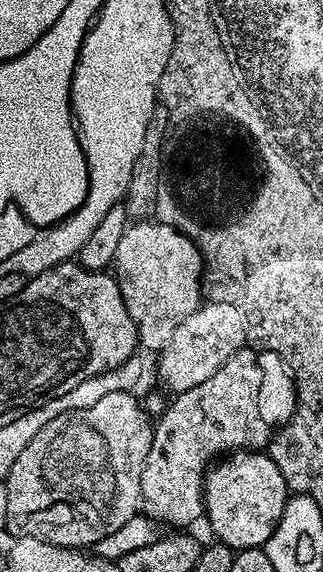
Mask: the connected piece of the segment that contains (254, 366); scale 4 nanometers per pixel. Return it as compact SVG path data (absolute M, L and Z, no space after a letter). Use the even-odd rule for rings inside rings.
M245 346L239 352L234 353L218 370L214 370L214 374L210 374L210 378L206 378L206 382L201 382L200 385L194 386L194 390L186 390L179 393L175 397L176 400L167 405L164 411L160 413L155 421L152 430L152 445L150 446L150 454L146 454L146 462L142 470L142 494L140 502L142 512L145 516L151 516L153 520L161 525L173 524L171 527L176 530L184 530L192 524L196 519L201 519L204 516L204 477L206 469L210 462L215 461L221 454L231 453L233 450L260 450L267 445L270 437L275 433L276 429L287 424L292 419L292 409L294 407L294 381L292 374L288 370L288 365L284 359L273 352L265 352L263 350L256 351L251 347Z

